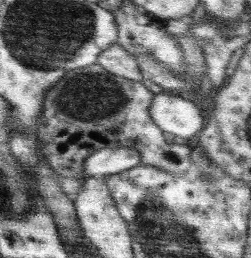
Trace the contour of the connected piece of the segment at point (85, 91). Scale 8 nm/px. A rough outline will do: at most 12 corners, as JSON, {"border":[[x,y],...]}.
{"border":[[101,65],[44,93],[38,138],[60,177],[104,148],[184,174],[187,144],[150,117],[155,94]]}

